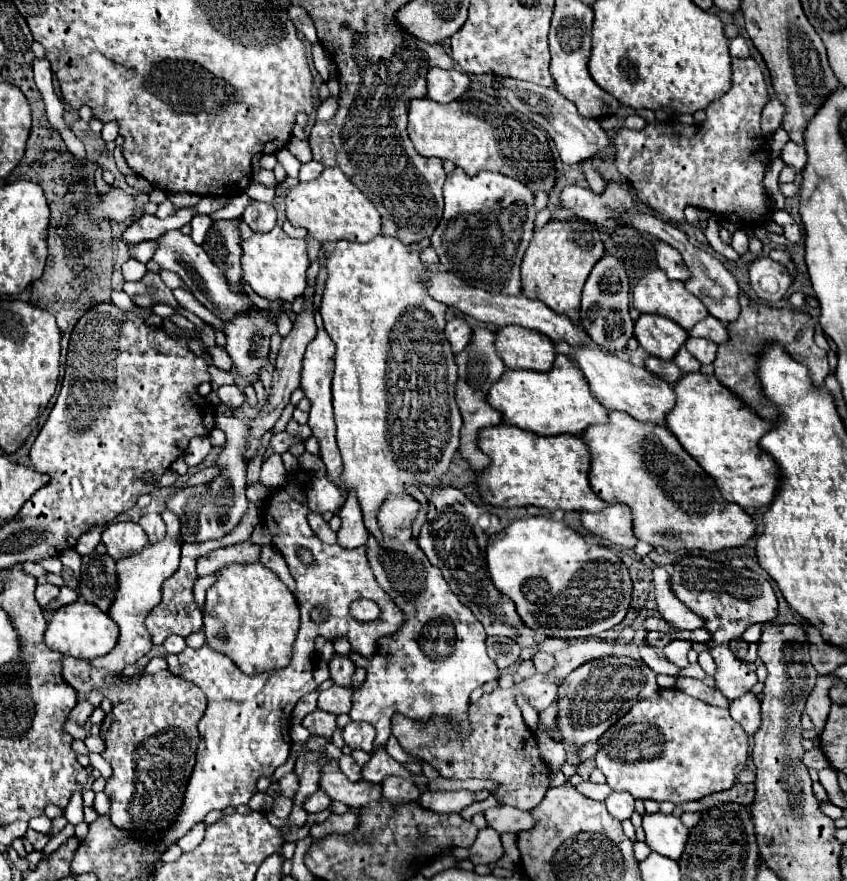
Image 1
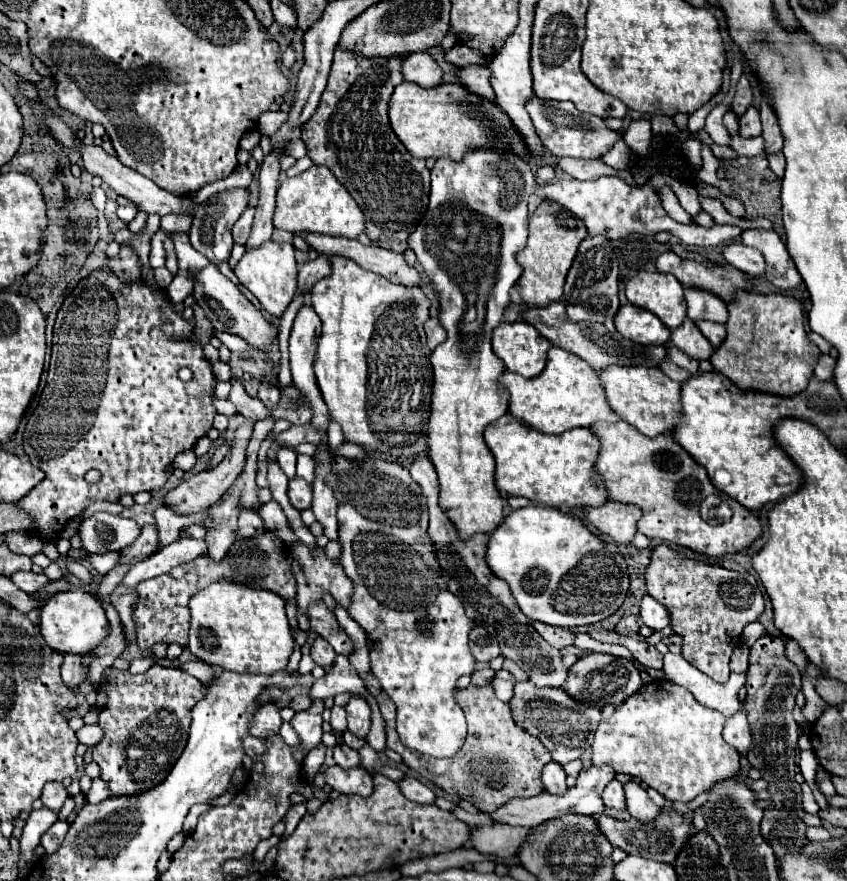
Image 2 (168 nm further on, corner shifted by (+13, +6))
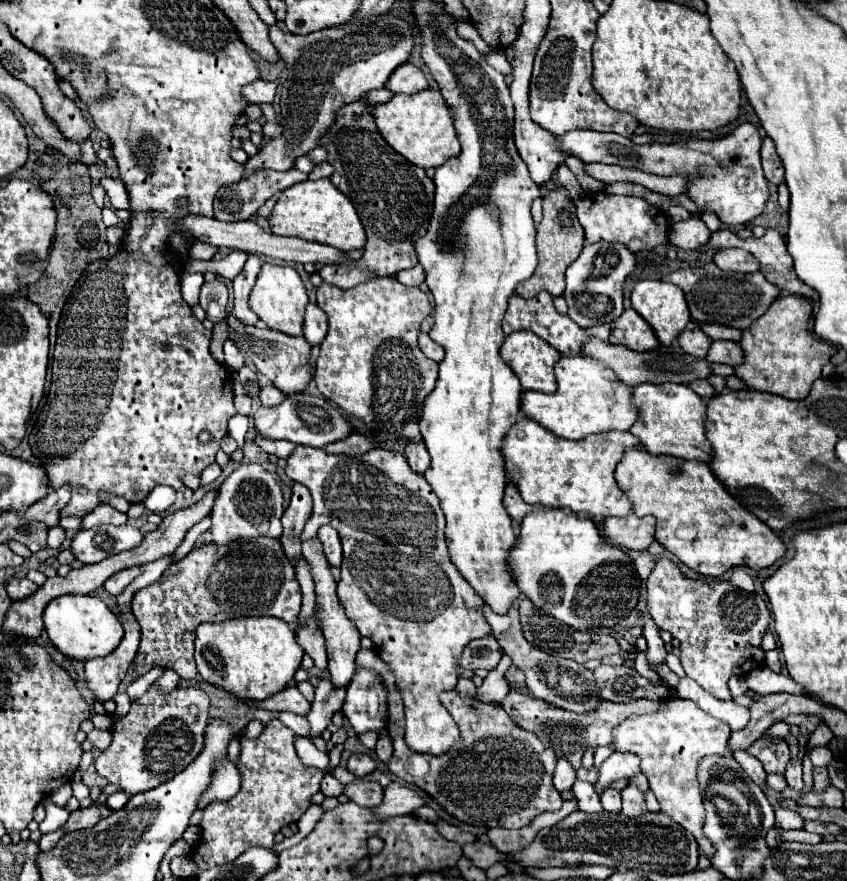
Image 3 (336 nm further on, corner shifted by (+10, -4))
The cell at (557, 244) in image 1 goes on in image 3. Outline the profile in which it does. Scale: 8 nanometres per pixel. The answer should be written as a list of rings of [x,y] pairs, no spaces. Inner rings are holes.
[[[549,191],[543,197],[543,219],[537,225],[539,265],[535,269],[535,275],[517,287],[517,295],[521,295],[523,299],[535,297],[541,291],[549,291],[553,297],[563,295],[563,291],[565,291],[565,269],[579,257],[583,243],[585,243],[585,235],[583,235],[583,227],[577,221],[573,201],[563,191]]]

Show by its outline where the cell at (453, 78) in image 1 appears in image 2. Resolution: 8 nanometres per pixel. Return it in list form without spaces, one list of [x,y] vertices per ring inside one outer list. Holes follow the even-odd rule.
[[[410,53],[402,59],[404,81],[412,81],[420,87],[432,87],[442,83],[442,71],[428,53]]]

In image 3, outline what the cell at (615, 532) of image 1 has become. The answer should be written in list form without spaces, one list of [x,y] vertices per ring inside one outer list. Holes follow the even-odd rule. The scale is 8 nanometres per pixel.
[[[607,517],[603,521],[603,533],[609,543],[627,551],[645,551],[655,539],[655,519],[653,517]]]

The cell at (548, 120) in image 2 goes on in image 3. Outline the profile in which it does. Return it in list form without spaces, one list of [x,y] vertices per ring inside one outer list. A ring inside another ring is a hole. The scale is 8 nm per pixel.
[[[741,123],[731,135],[717,141],[685,141],[685,143],[651,143],[635,145],[629,137],[617,133],[597,133],[589,129],[573,129],[557,139],[563,153],[579,157],[583,163],[615,163],[625,167],[639,167],[653,175],[677,175],[689,173],[687,195],[699,205],[699,211],[711,209],[727,225],[749,223],[763,213],[769,197],[767,181],[761,169],[761,135],[753,123]],[[703,169],[703,177],[695,177],[693,171]]]

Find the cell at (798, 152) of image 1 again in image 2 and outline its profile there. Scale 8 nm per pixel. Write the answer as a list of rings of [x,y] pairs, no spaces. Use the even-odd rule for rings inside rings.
[[[778,153],[778,155],[768,155],[768,161],[770,161],[770,169],[772,173],[782,179],[784,177],[784,155]]]

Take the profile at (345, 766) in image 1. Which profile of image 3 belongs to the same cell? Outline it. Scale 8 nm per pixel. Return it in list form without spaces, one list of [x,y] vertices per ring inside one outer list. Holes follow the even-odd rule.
[[[353,753],[347,761],[347,769],[355,775],[355,777],[365,777],[375,769],[375,761],[365,755],[365,753]]]

